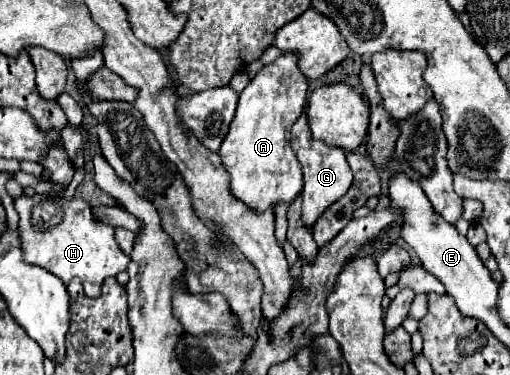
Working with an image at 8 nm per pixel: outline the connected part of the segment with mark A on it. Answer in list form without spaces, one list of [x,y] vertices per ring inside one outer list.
[[[283,54],[273,64],[263,66],[239,94],[237,112],[219,148],[219,156],[231,178],[231,194],[255,212],[275,208],[279,202],[291,204],[303,188],[301,168],[289,146],[289,130],[305,110],[307,90],[307,78],[299,72],[295,56]]]

